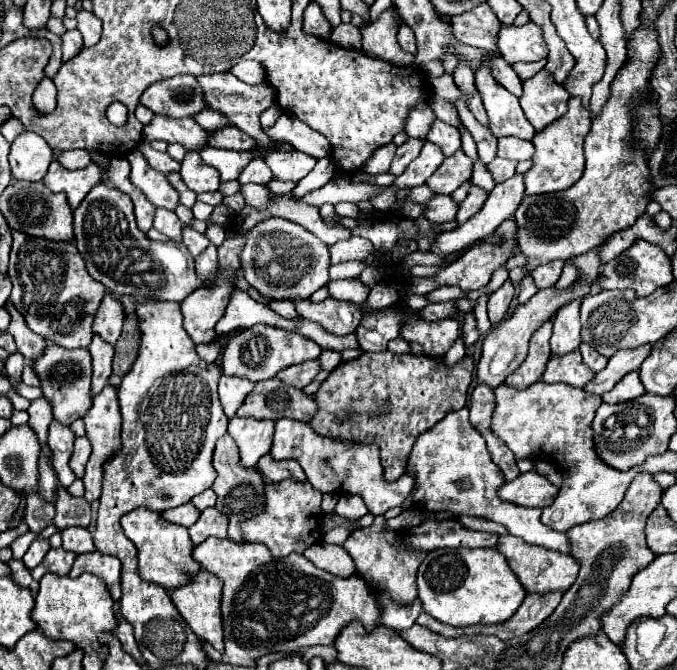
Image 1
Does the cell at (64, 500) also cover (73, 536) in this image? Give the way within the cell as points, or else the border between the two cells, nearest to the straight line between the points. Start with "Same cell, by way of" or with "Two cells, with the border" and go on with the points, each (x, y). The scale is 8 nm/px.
Two cells, with the border (61, 532), (64, 528), (67, 527), (75, 526), (87, 528)

